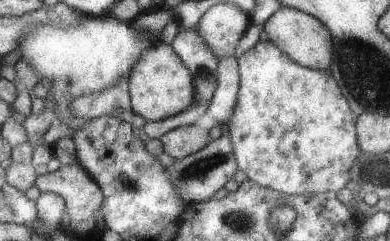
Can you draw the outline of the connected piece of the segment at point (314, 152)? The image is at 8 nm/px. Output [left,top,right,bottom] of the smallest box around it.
[226,40,362,195]

